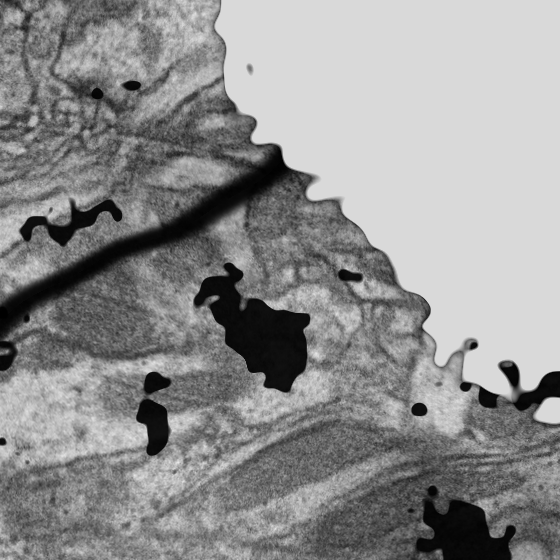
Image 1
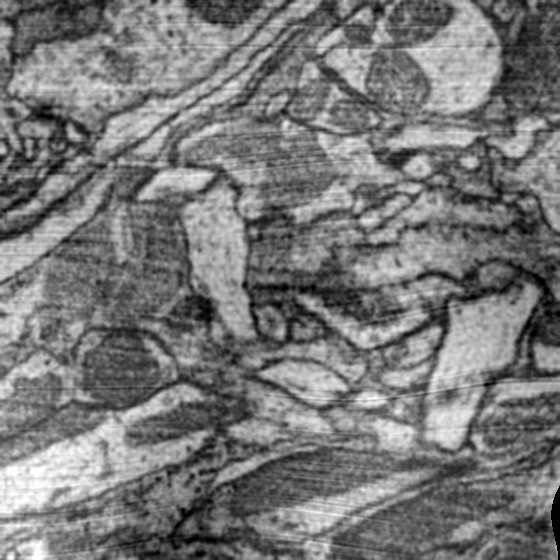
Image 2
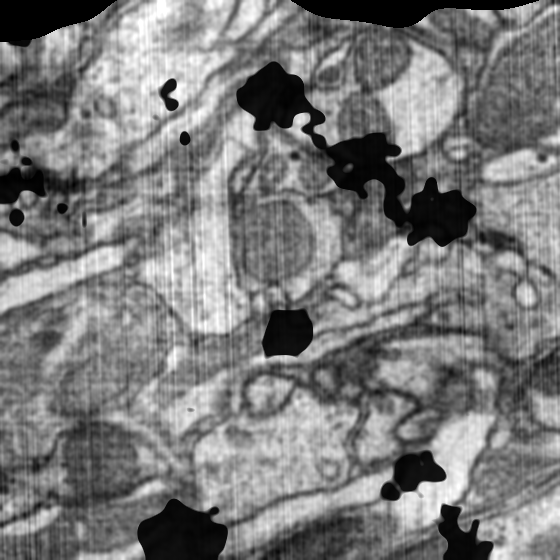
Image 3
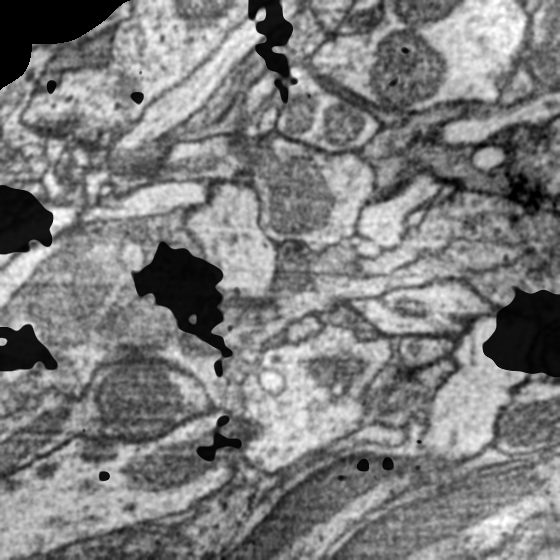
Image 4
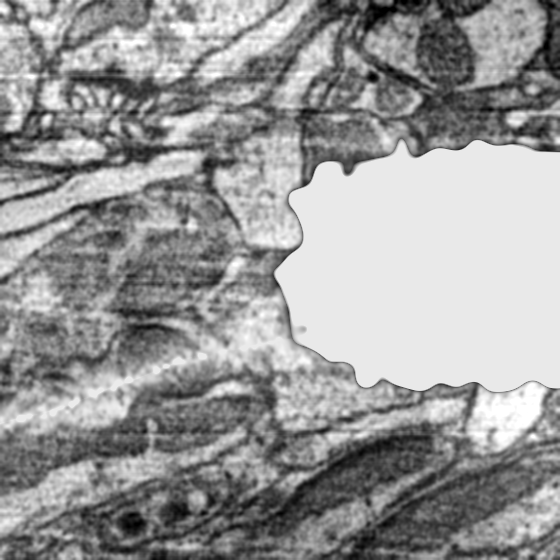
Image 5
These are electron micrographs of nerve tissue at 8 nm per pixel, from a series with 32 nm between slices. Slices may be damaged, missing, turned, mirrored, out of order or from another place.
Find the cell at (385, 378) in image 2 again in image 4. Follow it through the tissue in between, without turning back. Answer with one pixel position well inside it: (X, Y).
(432, 377)

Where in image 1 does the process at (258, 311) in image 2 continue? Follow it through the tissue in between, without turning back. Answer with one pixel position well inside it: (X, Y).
(278, 280)

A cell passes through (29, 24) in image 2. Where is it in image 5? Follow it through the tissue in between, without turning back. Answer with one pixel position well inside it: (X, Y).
(129, 8)

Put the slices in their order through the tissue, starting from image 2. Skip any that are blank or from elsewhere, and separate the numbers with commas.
2, 1, 4, 5, 3

